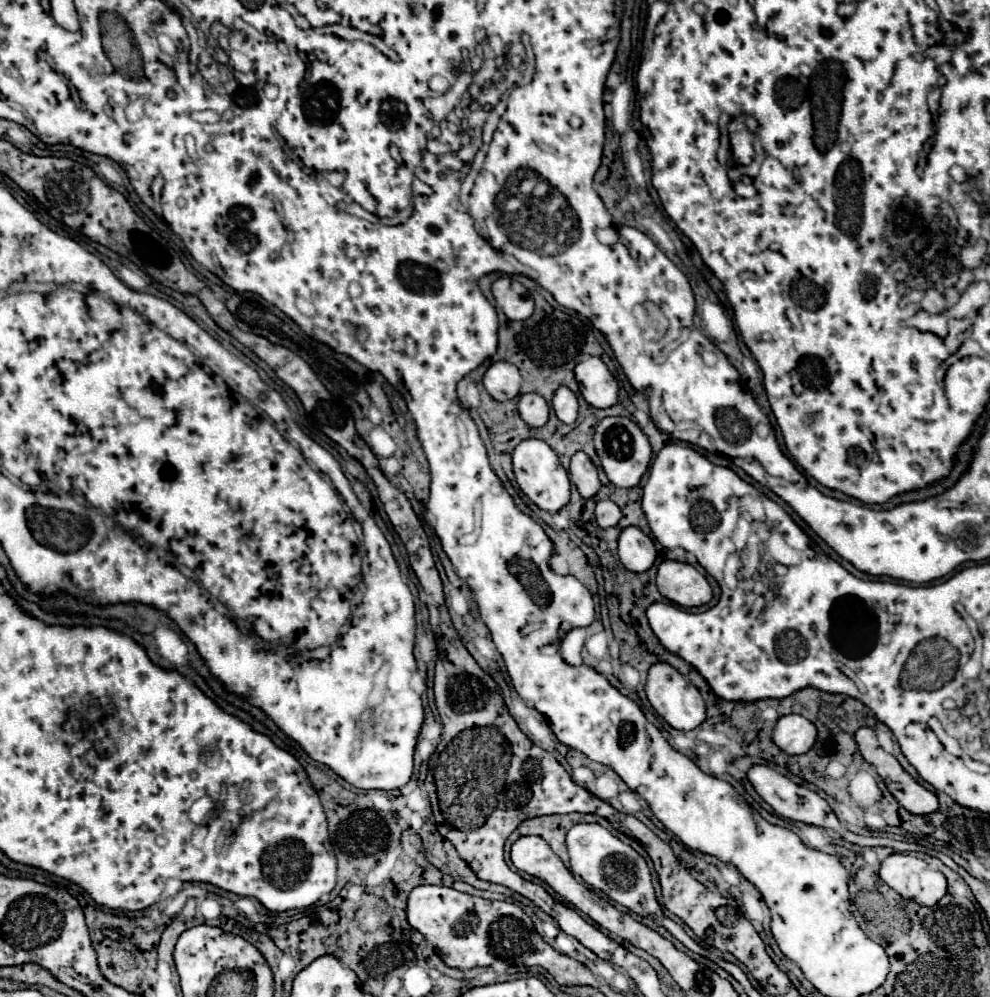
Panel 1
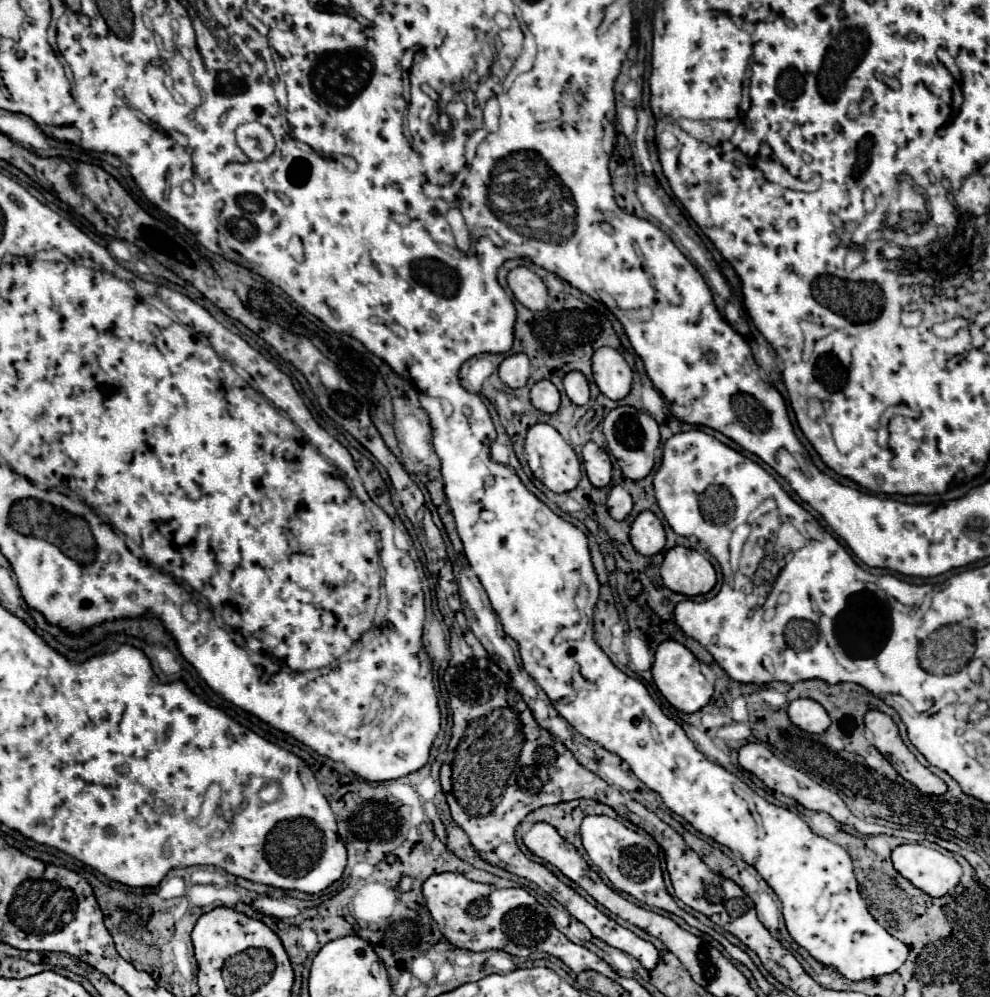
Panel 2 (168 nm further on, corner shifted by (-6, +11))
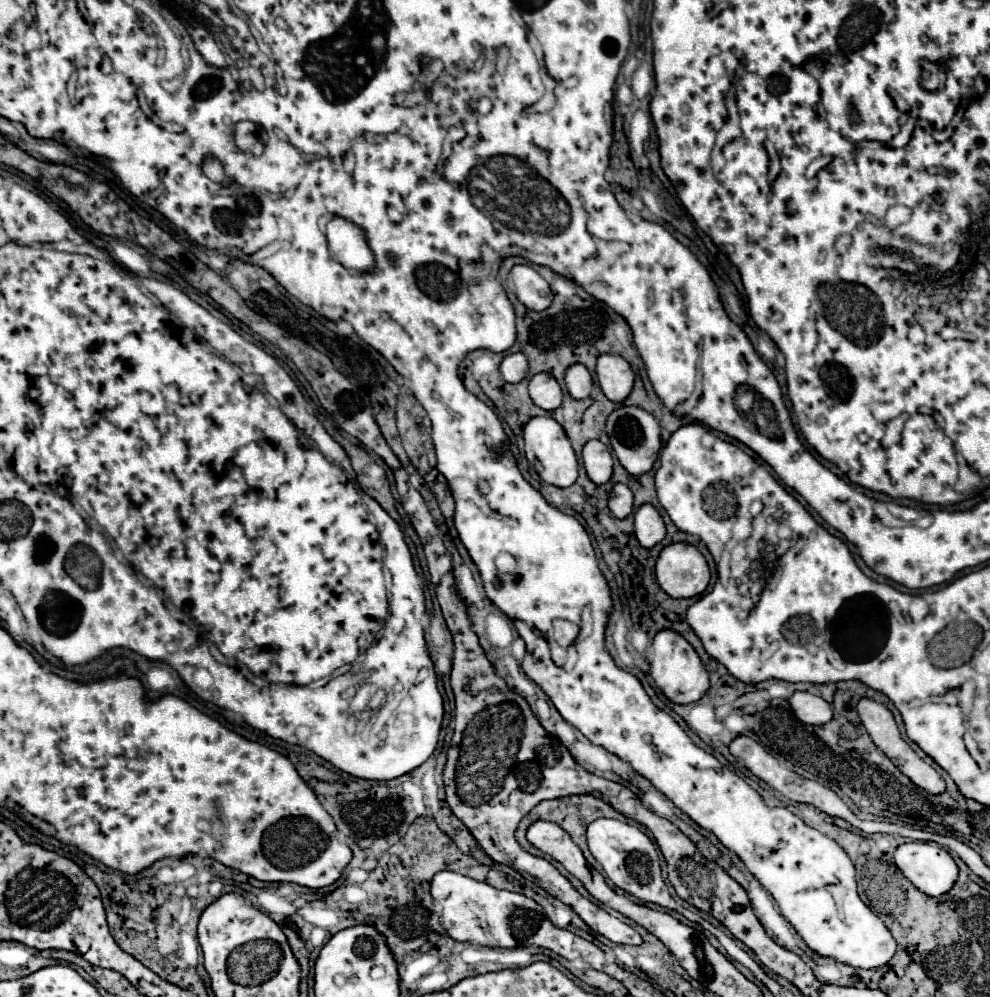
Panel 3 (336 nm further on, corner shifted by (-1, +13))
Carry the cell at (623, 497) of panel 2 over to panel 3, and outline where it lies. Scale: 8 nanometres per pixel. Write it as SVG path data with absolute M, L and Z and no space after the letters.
M615 484L609 494L609 510L615 518L625 518L633 512L633 494L625 484Z

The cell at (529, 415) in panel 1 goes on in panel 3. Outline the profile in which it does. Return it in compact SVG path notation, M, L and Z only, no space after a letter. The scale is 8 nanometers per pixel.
M535 374L529 380L529 396L543 410L555 410L563 400L563 392L551 374Z

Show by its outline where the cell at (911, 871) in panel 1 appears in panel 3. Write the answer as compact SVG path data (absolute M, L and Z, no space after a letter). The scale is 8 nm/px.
M907 842L895 850L897 868L929 896L941 896L951 890L957 880L957 864L935 842Z

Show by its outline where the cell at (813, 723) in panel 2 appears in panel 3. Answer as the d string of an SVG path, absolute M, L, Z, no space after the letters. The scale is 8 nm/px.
M795 692L789 698L793 714L803 722L803 724L827 724L833 718L831 706L809 692Z

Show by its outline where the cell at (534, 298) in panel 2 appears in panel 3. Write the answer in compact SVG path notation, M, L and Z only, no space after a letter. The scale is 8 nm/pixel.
M517 264L511 270L511 280L515 284L515 294L521 304L529 310L545 310L553 300L549 284L527 264Z

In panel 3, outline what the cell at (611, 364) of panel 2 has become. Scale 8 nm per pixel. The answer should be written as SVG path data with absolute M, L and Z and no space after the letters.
M601 354L595 372L603 394L611 402L623 402L629 396L635 376L625 358L617 354Z

